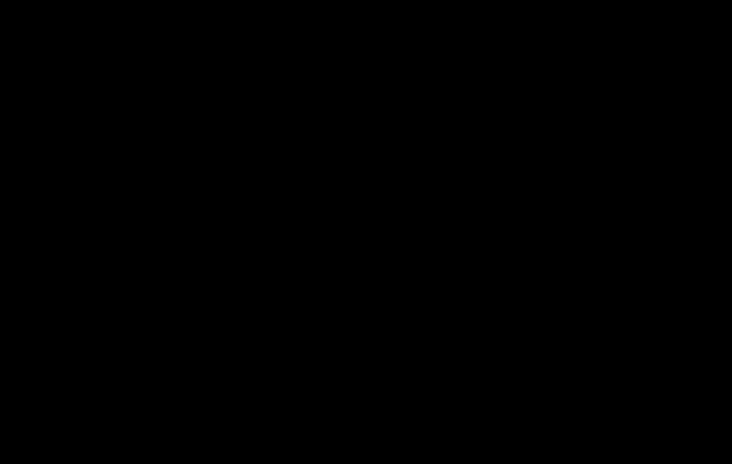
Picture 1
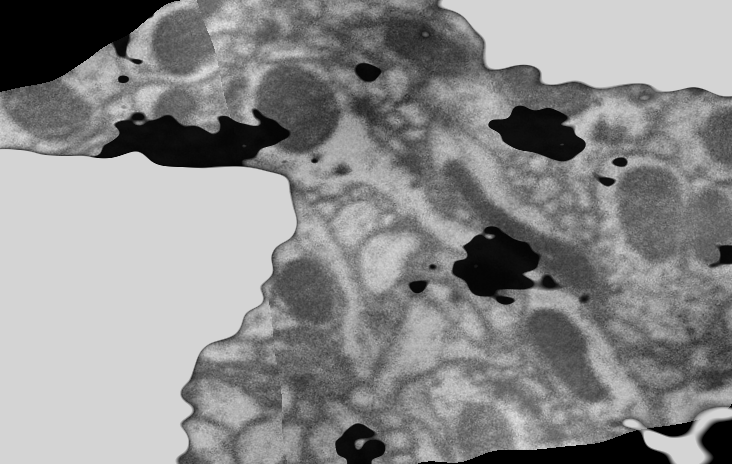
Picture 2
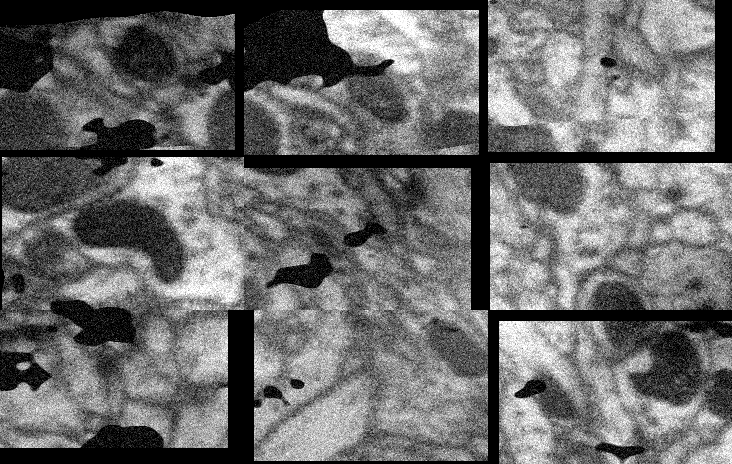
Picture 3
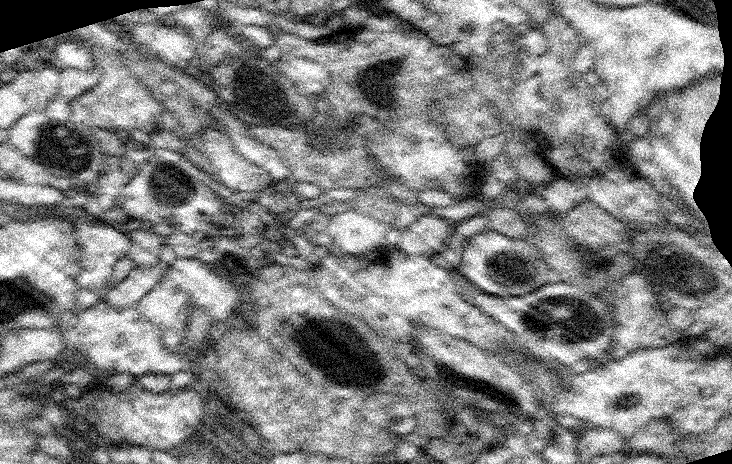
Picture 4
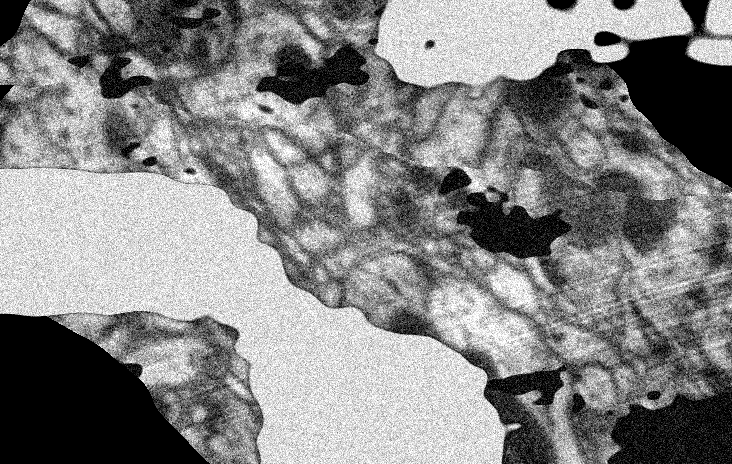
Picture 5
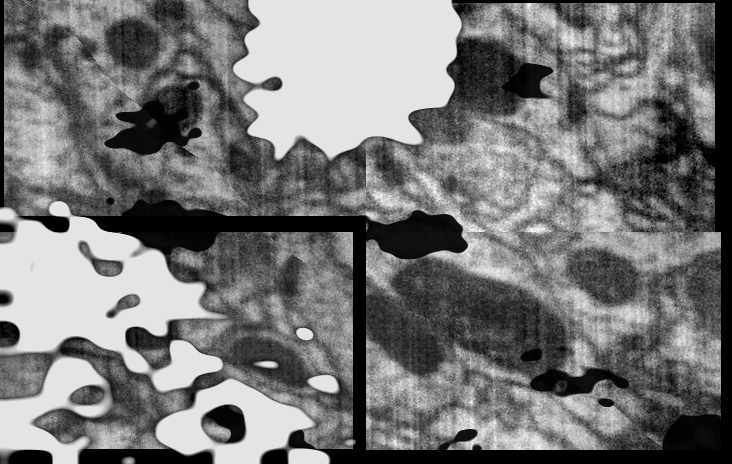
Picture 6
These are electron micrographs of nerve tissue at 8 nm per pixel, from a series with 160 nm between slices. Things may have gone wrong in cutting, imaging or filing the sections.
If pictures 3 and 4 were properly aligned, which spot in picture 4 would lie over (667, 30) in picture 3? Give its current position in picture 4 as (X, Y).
(590, 0)

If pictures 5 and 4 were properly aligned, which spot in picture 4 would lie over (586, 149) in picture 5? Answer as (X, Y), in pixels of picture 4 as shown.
(314, 77)

